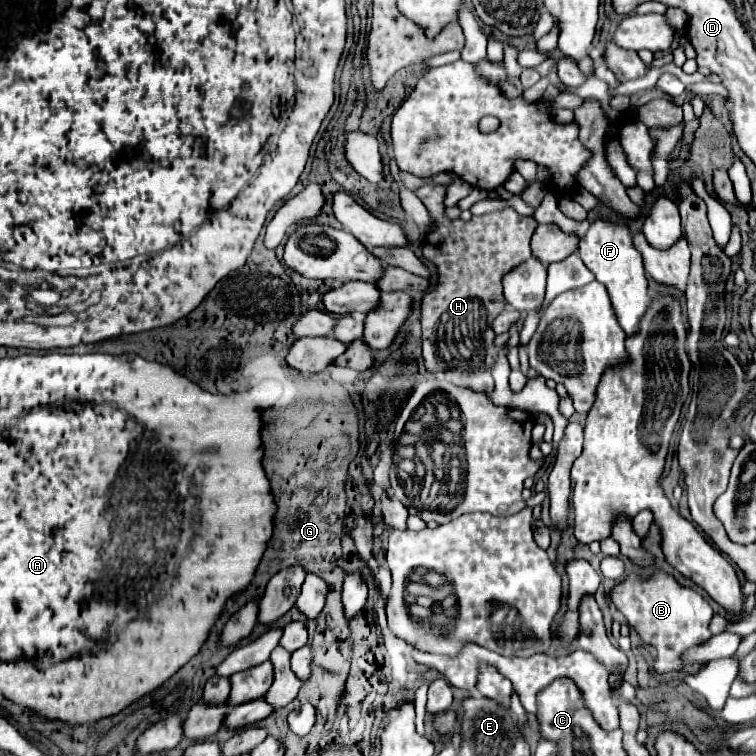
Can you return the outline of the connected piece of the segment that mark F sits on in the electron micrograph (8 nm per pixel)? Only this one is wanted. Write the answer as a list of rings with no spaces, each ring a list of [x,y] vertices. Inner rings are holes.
[[[596,217],[592,225],[588,227],[586,235],[580,237],[580,259],[584,265],[596,275],[600,283],[608,289],[608,295],[612,299],[612,307],[616,311],[620,327],[630,335],[638,329],[638,321],[644,315],[646,307],[650,305],[648,295],[648,281],[642,267],[642,255],[632,245],[632,233],[628,223],[624,221],[606,221],[602,217]]]

